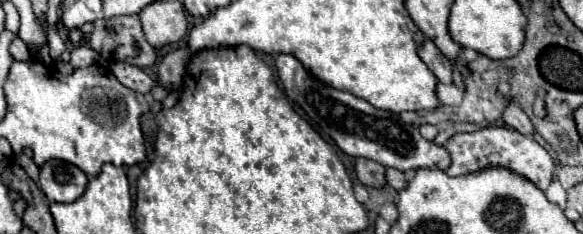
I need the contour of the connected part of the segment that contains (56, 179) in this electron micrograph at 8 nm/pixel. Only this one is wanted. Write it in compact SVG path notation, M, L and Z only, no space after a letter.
M52 159L40 169L38 185L50 203L72 203L84 193L88 177L78 167Z

